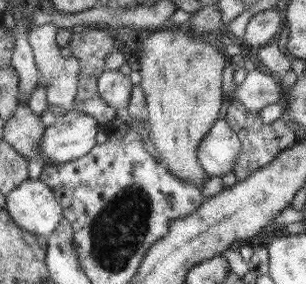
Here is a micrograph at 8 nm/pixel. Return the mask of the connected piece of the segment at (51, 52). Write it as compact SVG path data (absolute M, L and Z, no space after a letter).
M53 22L45 25L33 26L28 36L28 42L33 47L33 55L41 81L47 81L46 98L49 104L58 105L66 110L74 108L75 96L78 88L78 64L74 56L63 57L60 47L56 43L59 27Z

